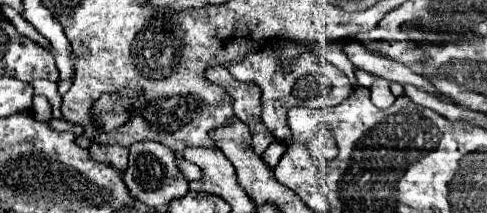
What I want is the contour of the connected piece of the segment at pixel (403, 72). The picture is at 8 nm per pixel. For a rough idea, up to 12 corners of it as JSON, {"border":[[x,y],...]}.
{"border":[[353,42],[349,60],[375,76],[399,84],[421,86],[437,94],[429,80],[405,64],[377,56]]}

